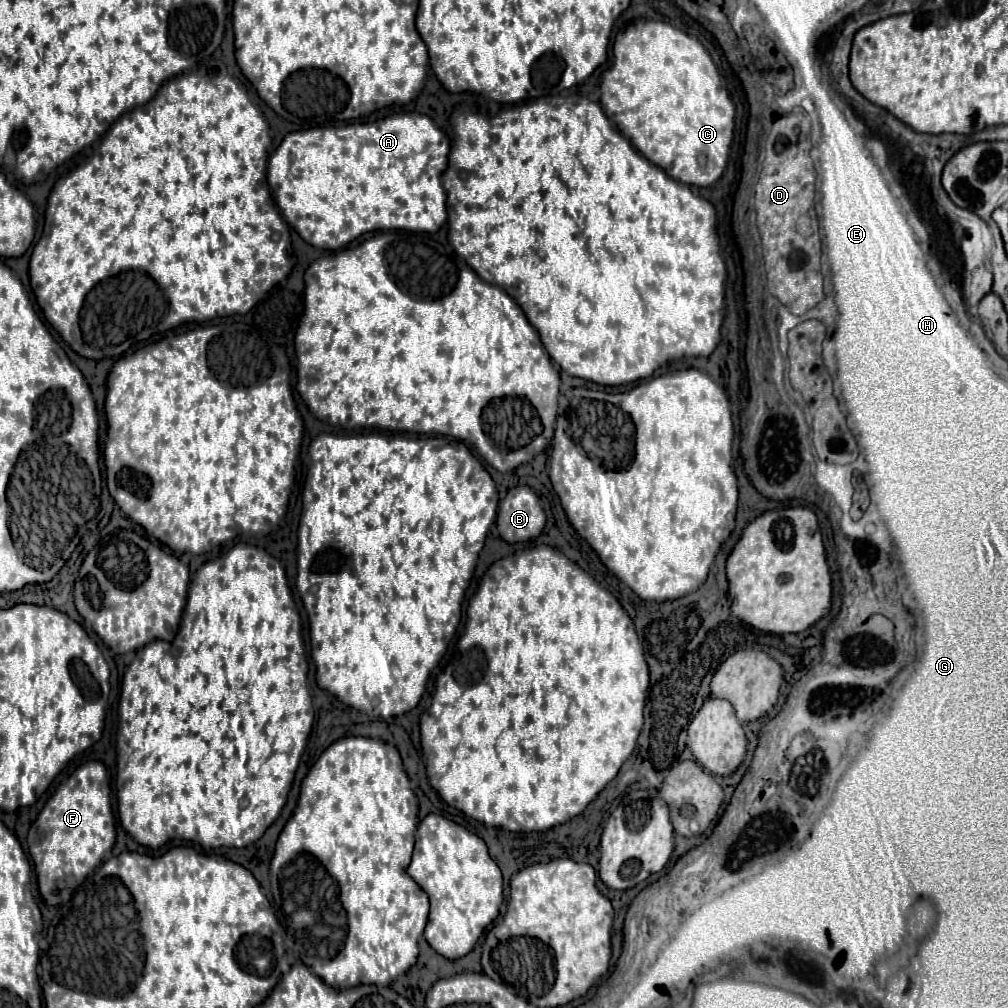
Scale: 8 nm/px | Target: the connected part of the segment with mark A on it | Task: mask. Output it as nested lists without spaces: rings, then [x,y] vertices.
[[[399,113],[375,123],[319,127],[289,133],[267,167],[267,181],[285,221],[317,249],[337,251],[371,231],[439,231],[447,221],[447,195],[441,183],[449,167],[451,143],[443,131],[419,113]]]

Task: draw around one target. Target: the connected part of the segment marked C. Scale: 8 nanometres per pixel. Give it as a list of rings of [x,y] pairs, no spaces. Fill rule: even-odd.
[[[637,21],[615,37],[613,65],[603,73],[601,107],[617,129],[673,179],[709,187],[721,179],[735,129],[735,105],[705,47],[663,21]],[[681,155],[681,165],[673,165]]]

